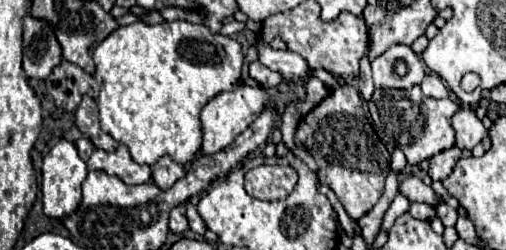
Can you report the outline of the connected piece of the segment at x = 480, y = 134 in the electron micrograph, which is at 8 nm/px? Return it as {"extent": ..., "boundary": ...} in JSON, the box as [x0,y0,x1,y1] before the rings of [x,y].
{"extent":[452,106,488,150],"boundary":[[[462,106],[462,110],[454,114],[452,128],[456,132],[456,146],[460,150],[472,150],[488,134],[482,122],[476,118],[474,110],[468,106]]]}

